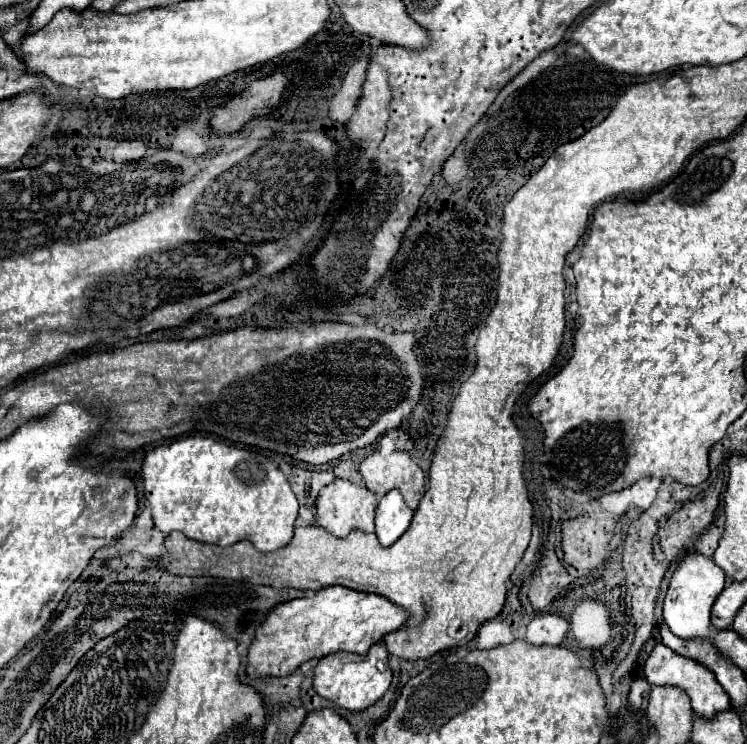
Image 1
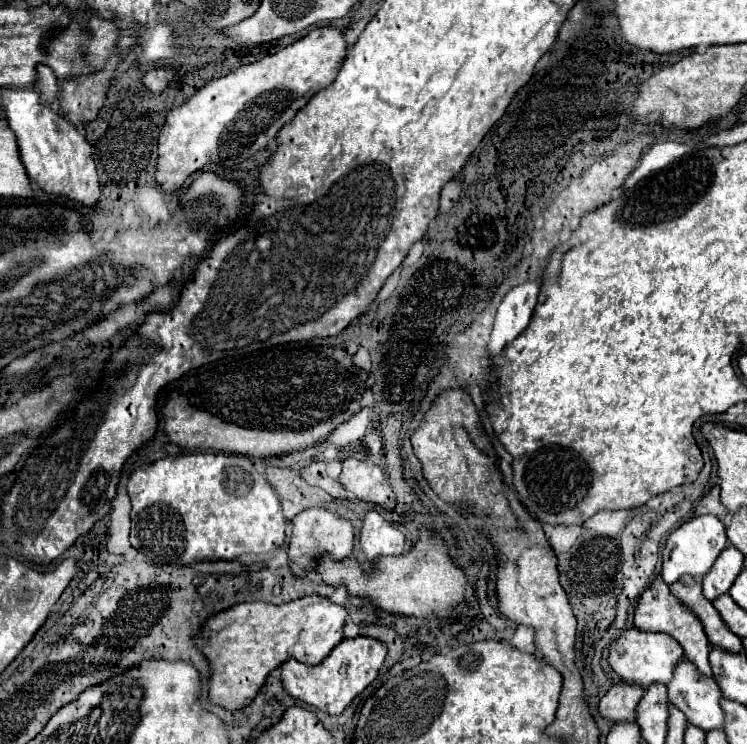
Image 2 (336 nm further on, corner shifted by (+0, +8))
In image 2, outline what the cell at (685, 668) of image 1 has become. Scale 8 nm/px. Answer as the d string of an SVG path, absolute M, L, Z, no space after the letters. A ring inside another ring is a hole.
M656 577L652 581L652 589L646 589L644 595L640 597L638 605L636 605L636 611L634 611L634 625L636 625L636 629L646 631L646 633L666 633L666 635L674 637L680 643L680 647L684 649L684 657L690 663L694 663L696 669L702 675L712 677L712 669L710 669L710 663L708 663L708 653L710 653L712 647L708 643L708 637L706 637L698 617L688 607L680 605L680 601L676 601L676 597L670 593L670 589L662 581L662 577Z

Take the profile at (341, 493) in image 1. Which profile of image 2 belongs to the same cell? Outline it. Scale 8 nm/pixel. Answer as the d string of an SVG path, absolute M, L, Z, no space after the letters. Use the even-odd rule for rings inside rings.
M308 507L292 519L292 539L290 539L290 569L294 575L304 577L314 569L314 555L330 553L334 559L344 559L352 553L354 547L354 525L348 519L328 511L326 507Z

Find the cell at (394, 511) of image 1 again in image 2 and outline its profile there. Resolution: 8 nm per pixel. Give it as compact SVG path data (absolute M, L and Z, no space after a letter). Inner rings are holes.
M372 509L364 517L360 547L368 561L380 555L400 555L406 549L406 537L394 523L386 521L376 509Z

